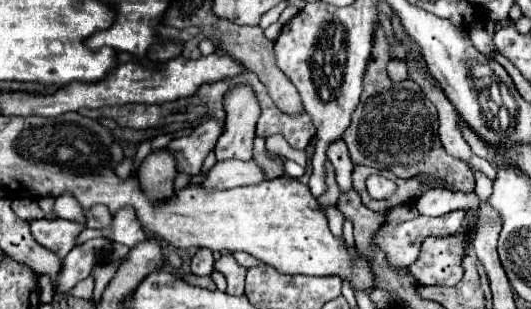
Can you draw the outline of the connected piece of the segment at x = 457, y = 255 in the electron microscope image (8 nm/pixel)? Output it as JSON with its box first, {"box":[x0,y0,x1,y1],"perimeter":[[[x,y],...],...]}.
{"box":[409,211,477,285],"perimeter":[[[467,211],[463,227],[453,237],[428,237],[423,242],[421,257],[409,267],[421,285],[457,285],[463,277],[461,261],[469,241],[477,231],[477,213]]]}

